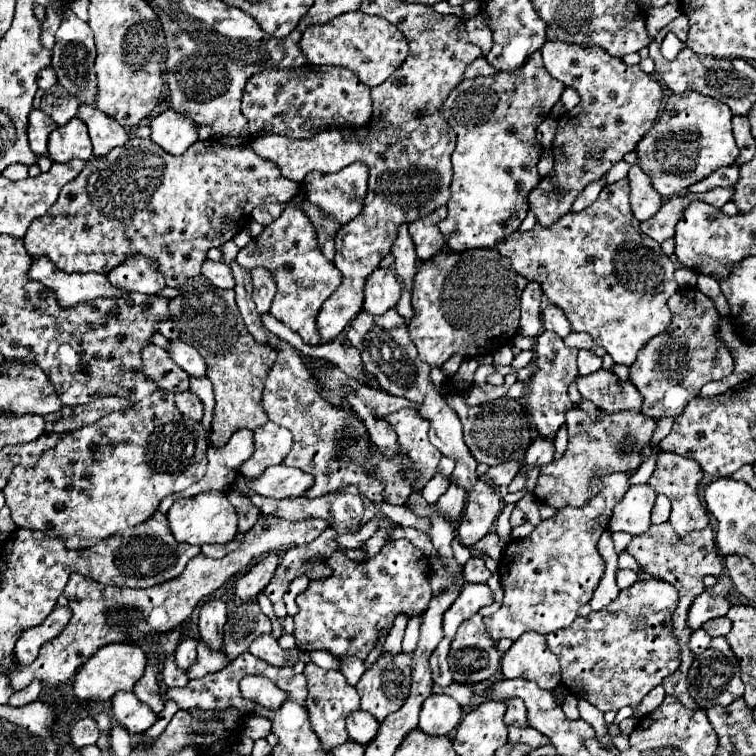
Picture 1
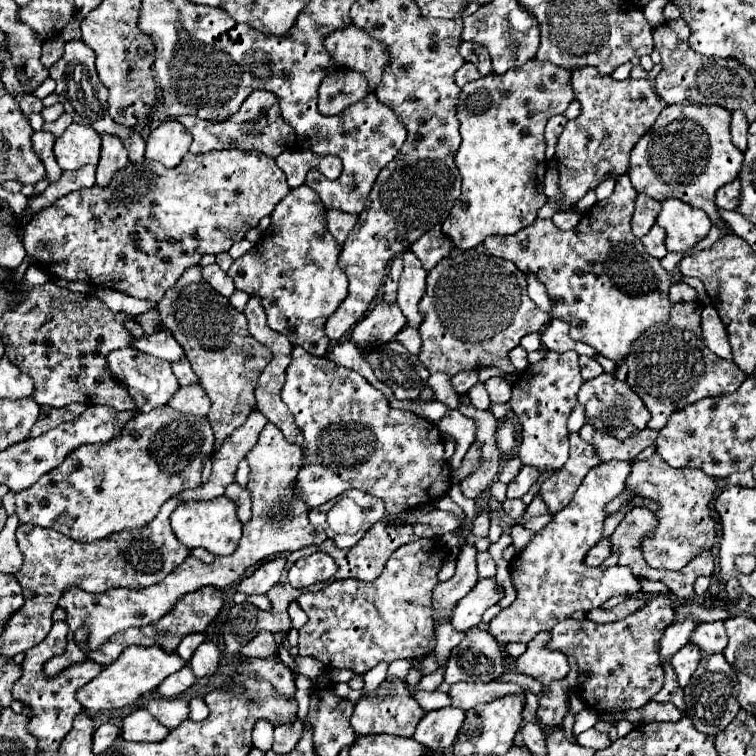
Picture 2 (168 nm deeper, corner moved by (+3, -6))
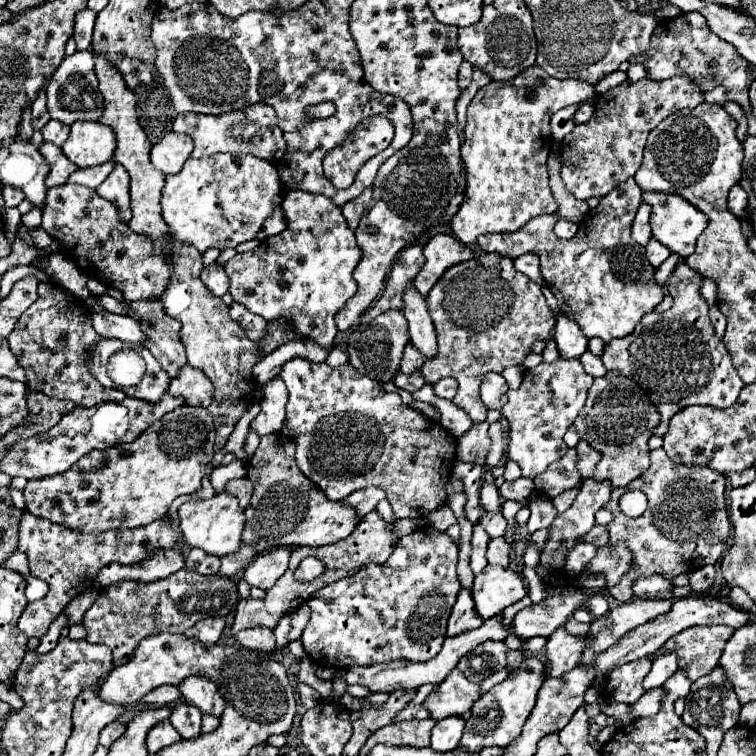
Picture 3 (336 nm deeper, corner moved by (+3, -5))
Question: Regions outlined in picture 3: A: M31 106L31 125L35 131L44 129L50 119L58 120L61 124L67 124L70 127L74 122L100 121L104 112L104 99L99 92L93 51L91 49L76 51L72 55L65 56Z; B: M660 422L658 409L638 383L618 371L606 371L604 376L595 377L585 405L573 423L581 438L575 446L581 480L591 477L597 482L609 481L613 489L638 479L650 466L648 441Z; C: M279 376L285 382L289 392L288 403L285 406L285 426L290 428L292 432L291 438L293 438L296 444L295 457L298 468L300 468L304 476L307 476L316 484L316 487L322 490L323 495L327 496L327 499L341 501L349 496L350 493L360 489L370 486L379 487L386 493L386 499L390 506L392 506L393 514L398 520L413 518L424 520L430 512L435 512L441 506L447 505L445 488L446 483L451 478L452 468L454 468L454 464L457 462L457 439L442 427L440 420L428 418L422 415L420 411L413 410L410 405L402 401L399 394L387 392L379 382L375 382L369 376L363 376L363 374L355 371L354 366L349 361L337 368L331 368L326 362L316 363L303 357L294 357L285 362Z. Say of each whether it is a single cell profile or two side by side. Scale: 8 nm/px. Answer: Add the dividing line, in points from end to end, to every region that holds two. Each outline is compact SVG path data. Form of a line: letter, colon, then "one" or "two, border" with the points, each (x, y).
A: two, border (45, 87), (46, 106), (48, 115), (51, 118)
B: two, border (581, 439), (593, 447), (600, 455), (591, 476)
C: one

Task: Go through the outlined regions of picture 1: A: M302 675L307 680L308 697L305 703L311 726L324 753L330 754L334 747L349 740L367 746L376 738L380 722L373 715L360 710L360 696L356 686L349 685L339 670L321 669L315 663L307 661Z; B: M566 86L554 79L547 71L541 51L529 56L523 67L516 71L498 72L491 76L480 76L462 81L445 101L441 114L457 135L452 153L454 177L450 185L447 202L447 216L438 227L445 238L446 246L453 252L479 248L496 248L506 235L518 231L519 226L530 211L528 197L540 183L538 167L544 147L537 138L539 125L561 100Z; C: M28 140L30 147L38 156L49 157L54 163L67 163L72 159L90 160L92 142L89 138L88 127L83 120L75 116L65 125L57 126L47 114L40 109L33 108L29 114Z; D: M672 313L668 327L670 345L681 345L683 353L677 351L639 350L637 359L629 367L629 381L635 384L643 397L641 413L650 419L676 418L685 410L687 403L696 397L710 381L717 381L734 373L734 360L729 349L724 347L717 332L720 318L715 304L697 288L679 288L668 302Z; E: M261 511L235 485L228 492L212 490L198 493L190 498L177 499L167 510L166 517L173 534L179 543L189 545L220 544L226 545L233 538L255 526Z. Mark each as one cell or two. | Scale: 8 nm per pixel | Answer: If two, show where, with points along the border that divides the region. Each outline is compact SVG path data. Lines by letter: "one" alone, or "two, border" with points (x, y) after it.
A: two, border (359, 710), (354, 710), (345, 719), (345, 727), (349, 739)
B: one
C: two, border (57, 128), (50, 133), (47, 140), (48, 156)
D: one
E: two, border (226, 492), (229, 502), (236, 510), (237, 532), (239, 534)

